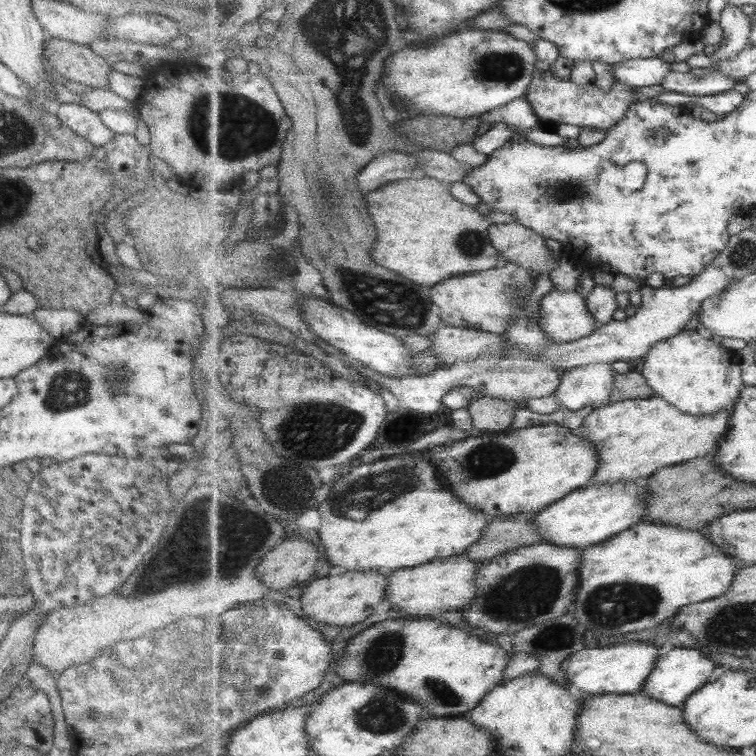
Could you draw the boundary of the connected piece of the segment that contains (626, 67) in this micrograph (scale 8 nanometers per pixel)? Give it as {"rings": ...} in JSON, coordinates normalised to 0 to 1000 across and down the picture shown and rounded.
{"rings":[[[841,77],[807,85],[813,108],[851,116],[876,111],[878,103],[889,97],[886,83],[874,77]]]}

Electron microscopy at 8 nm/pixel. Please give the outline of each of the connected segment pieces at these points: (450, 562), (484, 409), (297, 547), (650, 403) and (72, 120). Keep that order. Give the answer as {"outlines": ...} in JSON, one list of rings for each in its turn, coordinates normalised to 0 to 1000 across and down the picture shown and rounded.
{"outlines":[[[[603,734],[515,757],[508,791],[519,798],[521,807],[532,810],[537,816],[593,816],[598,810],[610,810],[628,791],[632,749],[619,735]]],[[[647,524],[628,528],[619,541],[626,552],[627,566],[636,570],[667,570],[676,566],[683,549],[679,533]]],[[[396,710],[396,714],[380,714],[380,717],[369,717],[361,724],[339,749],[339,763],[360,783],[360,780],[376,780],[377,778],[388,778],[390,772],[398,775],[403,770],[409,770],[409,765],[417,757],[417,749],[425,741],[425,729],[419,728],[419,722],[413,718],[403,717]]],[[[874,525],[827,529],[788,540],[774,553],[765,569],[771,581],[782,583],[791,598],[792,616],[783,638],[852,636],[873,619],[911,611],[922,604],[943,603],[954,577],[964,569],[966,548],[972,538],[946,548],[917,550],[903,546]]],[[[101,135],[81,136],[73,153],[83,167],[93,169],[102,180],[110,181],[124,194],[136,193],[152,180],[151,175],[134,161],[130,148]]]]}

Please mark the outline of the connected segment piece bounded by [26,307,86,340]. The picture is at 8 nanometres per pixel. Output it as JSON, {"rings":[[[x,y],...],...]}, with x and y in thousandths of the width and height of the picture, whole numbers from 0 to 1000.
{"rings":[[[49,406],[34,417],[50,426],[58,434],[58,438],[74,450],[95,439],[102,439],[114,425],[112,418],[94,409]]]}

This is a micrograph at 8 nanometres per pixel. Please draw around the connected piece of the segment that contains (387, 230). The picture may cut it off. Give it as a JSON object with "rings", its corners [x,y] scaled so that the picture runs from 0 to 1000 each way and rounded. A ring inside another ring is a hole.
{"rings":[[[560,233],[524,238],[484,255],[481,265],[493,294],[499,296],[499,320],[489,333],[492,343],[566,382],[599,365],[663,354],[671,349],[648,316],[646,302],[649,295],[627,272],[604,265],[577,235]]]}

